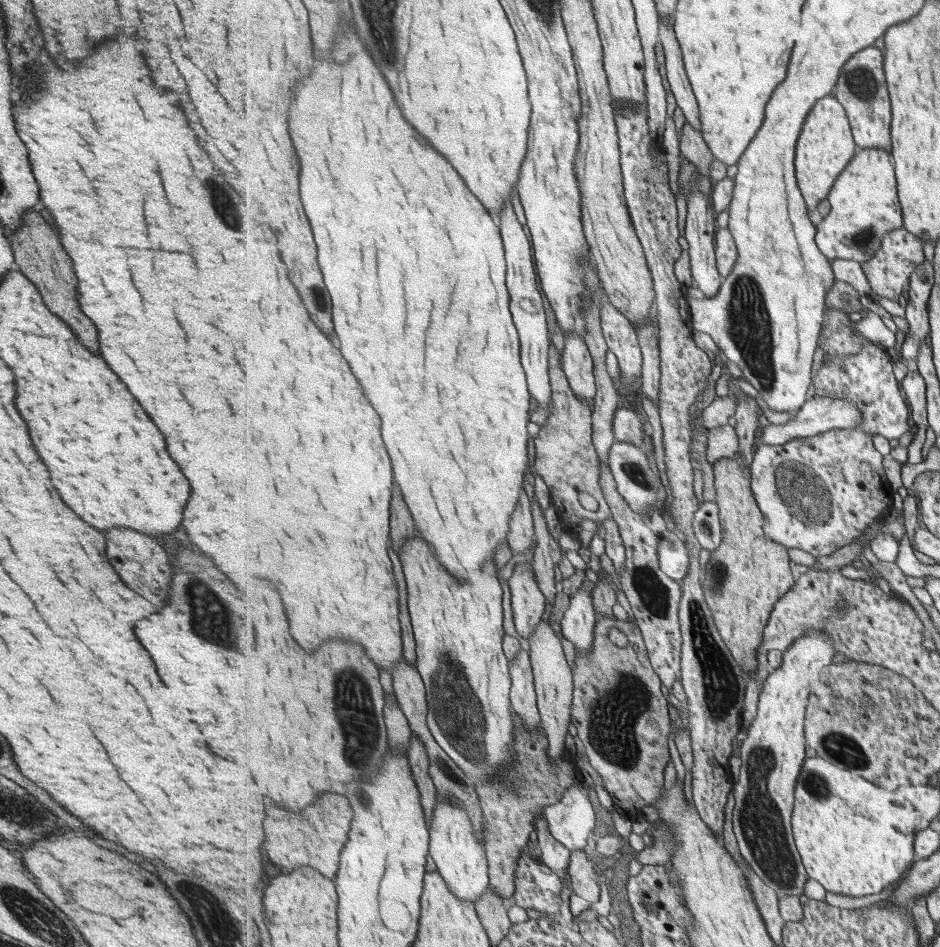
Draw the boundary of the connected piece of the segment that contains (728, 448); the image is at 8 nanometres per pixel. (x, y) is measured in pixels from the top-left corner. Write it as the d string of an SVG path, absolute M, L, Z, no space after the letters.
M727 424L708 430L707 461L713 465L722 458L732 457L740 451L739 436L735 426Z

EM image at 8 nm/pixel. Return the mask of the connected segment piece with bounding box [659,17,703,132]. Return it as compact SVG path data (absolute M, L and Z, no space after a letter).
M659 18L660 42L665 52L665 69L668 84L677 101L677 105L683 110L685 119L695 130L702 132L702 114L699 101L694 93L691 82L685 72L683 64L683 52L673 32L673 18Z

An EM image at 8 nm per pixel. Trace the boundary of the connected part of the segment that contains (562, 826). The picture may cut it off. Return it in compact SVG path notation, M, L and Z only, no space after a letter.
M585 785L567 789L562 801L549 805L544 812L555 838L572 852L583 851L589 836L595 834L597 818Z

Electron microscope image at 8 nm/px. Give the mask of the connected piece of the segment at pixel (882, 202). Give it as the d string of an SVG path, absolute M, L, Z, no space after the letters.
M859 149L854 161L840 174L831 189L828 215L819 219L816 241L823 254L835 259L870 261L881 248L883 237L904 227L892 153L887 149Z

